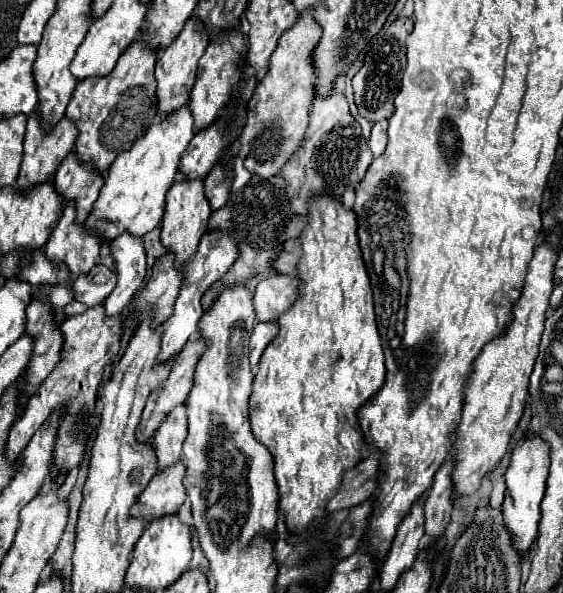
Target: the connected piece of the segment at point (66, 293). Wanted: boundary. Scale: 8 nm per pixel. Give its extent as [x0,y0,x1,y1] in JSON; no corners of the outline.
[49,286,73,324]

